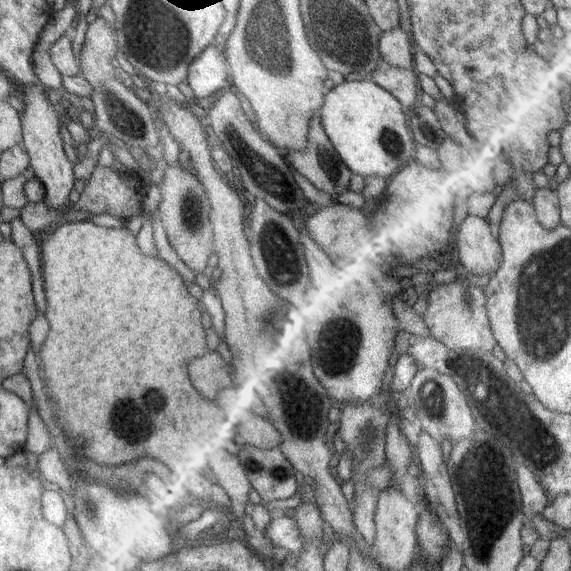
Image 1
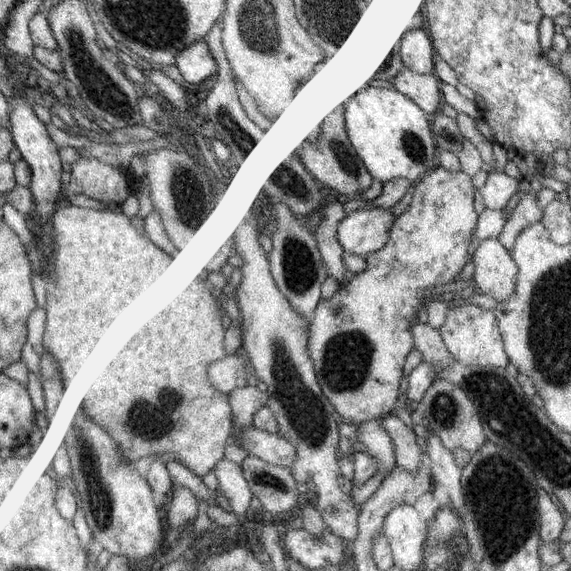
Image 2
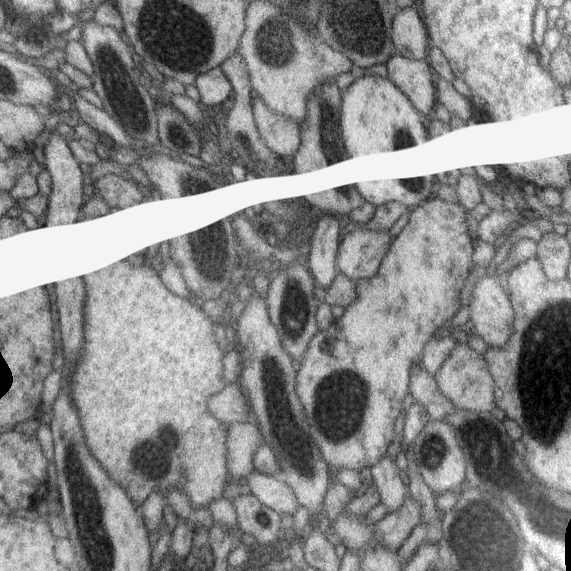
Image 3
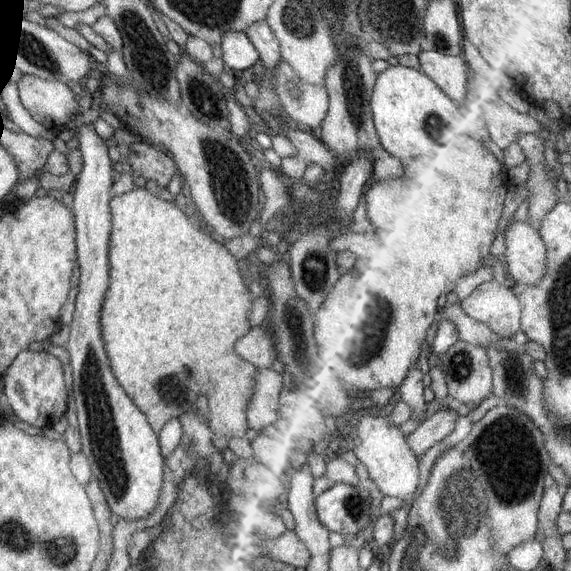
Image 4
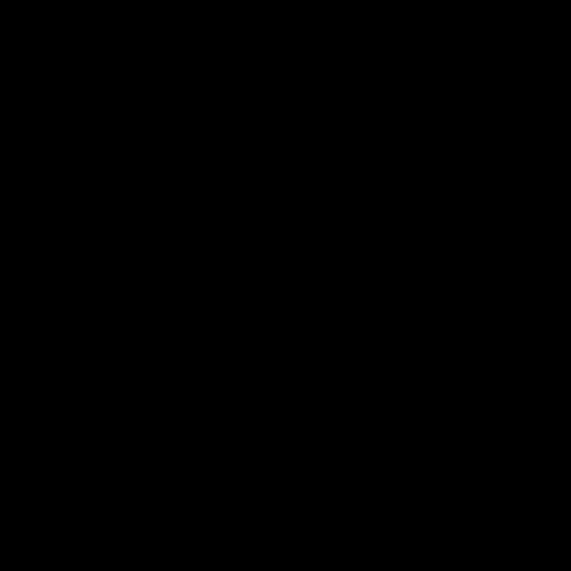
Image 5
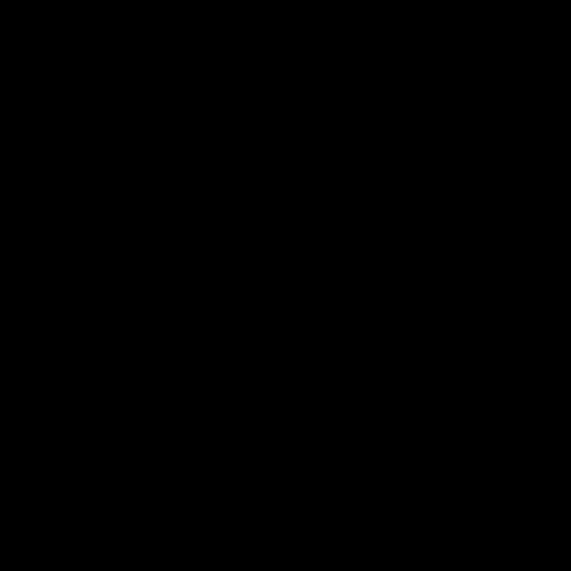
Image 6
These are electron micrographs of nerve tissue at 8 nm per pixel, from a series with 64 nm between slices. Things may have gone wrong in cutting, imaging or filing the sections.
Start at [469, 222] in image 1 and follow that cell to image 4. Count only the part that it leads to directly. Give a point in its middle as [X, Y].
[526, 255]

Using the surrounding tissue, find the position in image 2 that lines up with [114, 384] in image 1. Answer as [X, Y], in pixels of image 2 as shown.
[126, 383]

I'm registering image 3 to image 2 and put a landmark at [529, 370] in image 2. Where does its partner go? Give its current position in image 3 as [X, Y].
[515, 416]

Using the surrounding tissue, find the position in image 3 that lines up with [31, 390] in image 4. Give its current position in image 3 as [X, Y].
[16, 472]

